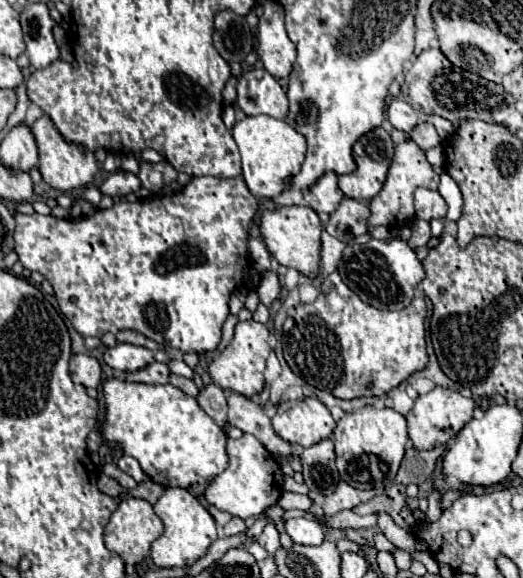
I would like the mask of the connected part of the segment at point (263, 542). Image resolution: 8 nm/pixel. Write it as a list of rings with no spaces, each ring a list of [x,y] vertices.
[[[267,523],[265,529],[263,529],[263,533],[261,533],[255,541],[257,541],[269,555],[273,555],[273,553],[281,547],[281,543],[279,543],[279,533],[277,533],[277,529],[275,529],[273,523]]]

